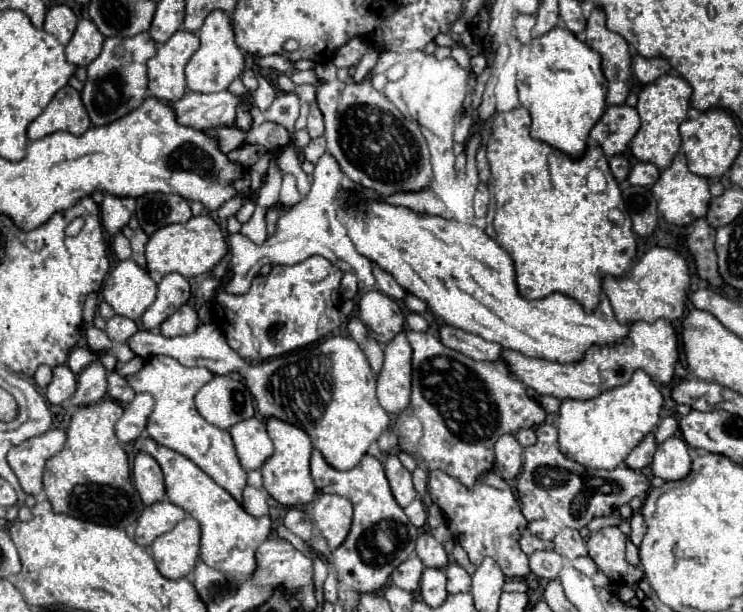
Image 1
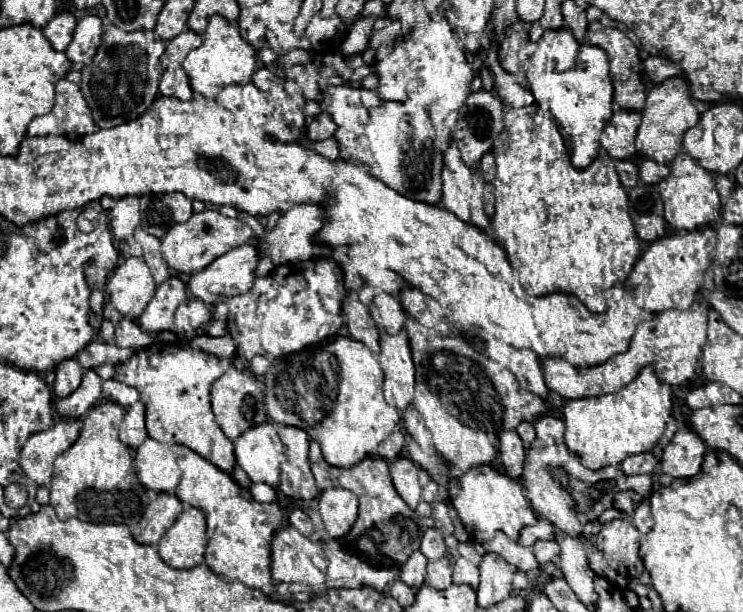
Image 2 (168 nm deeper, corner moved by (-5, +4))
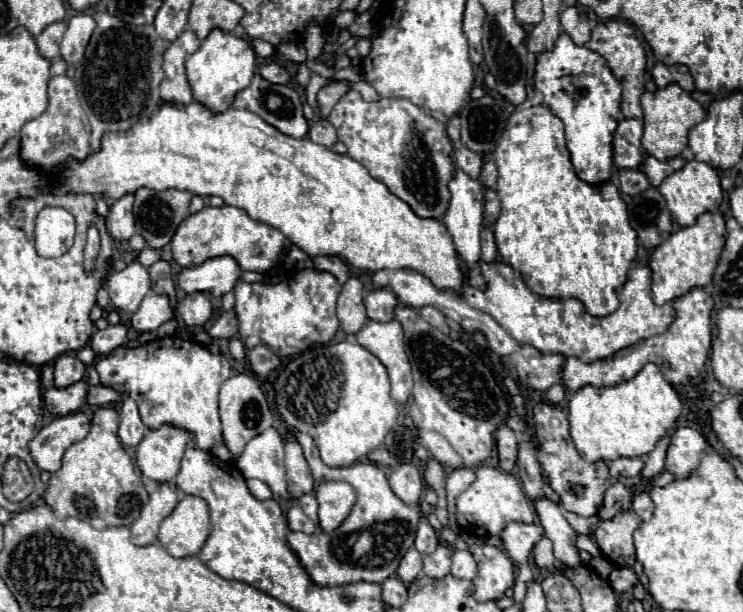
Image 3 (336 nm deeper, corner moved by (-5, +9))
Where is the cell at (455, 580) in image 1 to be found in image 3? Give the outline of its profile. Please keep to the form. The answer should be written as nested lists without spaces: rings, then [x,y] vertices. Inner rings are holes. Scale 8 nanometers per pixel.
[[[453,551],[453,565],[451,565],[451,575],[457,579],[475,579],[477,575],[477,563],[469,551]]]

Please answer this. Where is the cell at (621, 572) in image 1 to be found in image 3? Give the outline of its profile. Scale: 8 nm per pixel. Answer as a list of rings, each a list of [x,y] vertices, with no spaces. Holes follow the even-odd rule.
[[[633,511],[617,513],[609,521],[601,521],[595,531],[595,541],[601,553],[615,567],[633,567],[635,565],[635,547],[633,531],[641,525],[639,515]]]

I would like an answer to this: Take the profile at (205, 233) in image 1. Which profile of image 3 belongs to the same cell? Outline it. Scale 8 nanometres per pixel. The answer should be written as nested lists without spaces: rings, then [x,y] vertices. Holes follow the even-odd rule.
[[[221,205],[221,207],[203,207],[199,213],[189,215],[175,231],[171,239],[171,249],[173,249],[173,259],[181,267],[195,267],[203,263],[205,259],[211,257],[223,257],[231,255],[243,271],[255,271],[255,273],[267,273],[277,265],[281,259],[285,245],[289,247],[291,243],[287,237],[261,223],[251,219],[243,209],[233,207],[233,205]]]

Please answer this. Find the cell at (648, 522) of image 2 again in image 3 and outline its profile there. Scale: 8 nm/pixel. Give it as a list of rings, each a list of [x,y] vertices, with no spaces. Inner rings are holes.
[[[639,491],[633,495],[633,507],[631,507],[643,521],[649,521],[653,515],[653,503],[651,497],[645,491]]]

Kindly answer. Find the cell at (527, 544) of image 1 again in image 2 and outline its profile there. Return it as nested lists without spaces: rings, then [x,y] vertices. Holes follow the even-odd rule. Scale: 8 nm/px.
[[[539,540],[539,542],[535,542],[535,544],[531,546],[531,550],[533,550],[537,562],[539,562],[539,564],[545,564],[545,562],[553,562],[553,560],[557,558],[557,554],[559,554],[559,544],[555,544],[555,540],[549,540],[549,542]]]

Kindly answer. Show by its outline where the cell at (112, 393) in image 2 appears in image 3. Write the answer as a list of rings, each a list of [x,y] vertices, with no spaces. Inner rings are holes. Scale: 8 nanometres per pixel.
[[[99,385],[99,387],[89,387],[87,389],[87,403],[89,405],[97,405],[97,407],[103,407],[103,405],[107,405],[107,403],[113,403],[113,401],[119,401],[121,399],[121,395],[117,393],[117,391],[113,391],[113,389],[107,389],[107,387],[103,387],[103,385]]]

